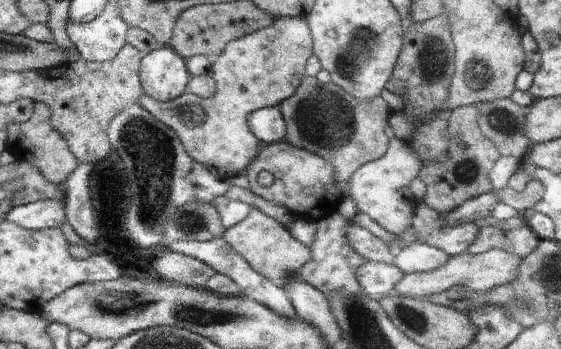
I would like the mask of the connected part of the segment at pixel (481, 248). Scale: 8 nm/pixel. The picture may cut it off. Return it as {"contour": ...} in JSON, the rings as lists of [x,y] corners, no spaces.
{"contour":[[[527,224],[513,231],[483,225],[479,226],[477,237],[465,252],[480,254],[493,249],[505,250],[524,258],[538,248],[540,241],[541,238]]]}

